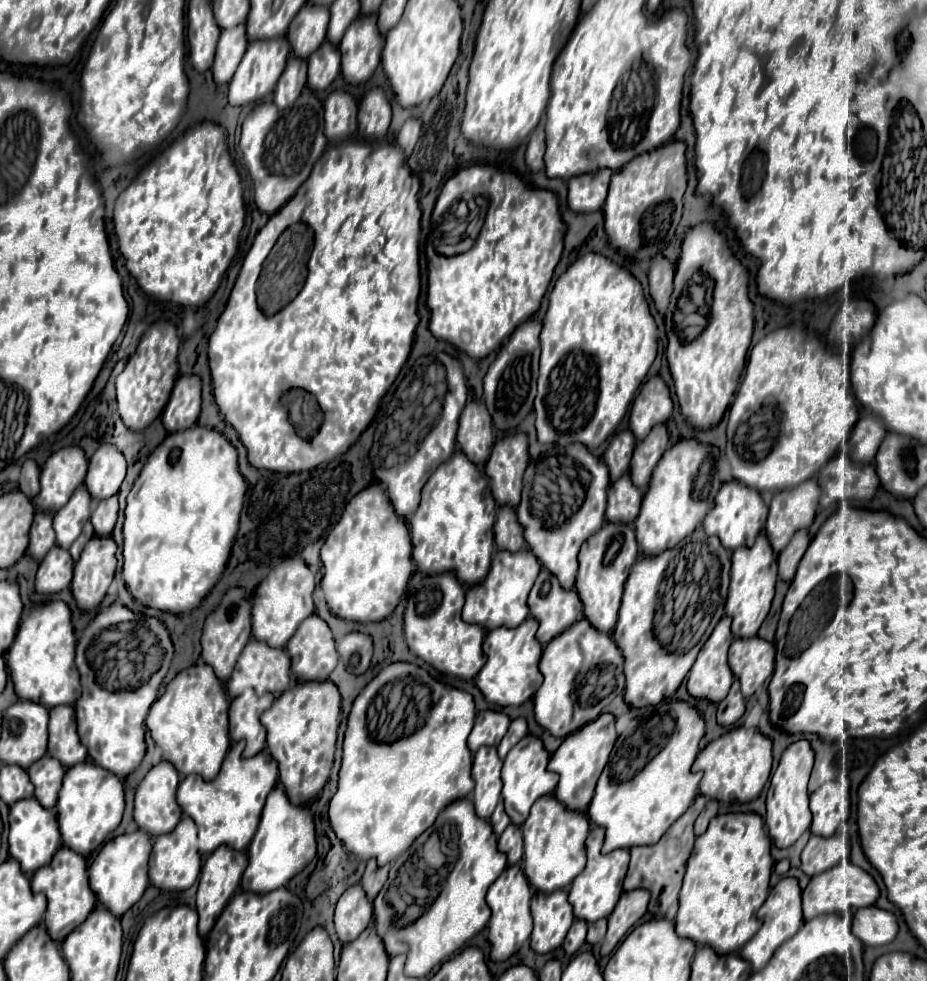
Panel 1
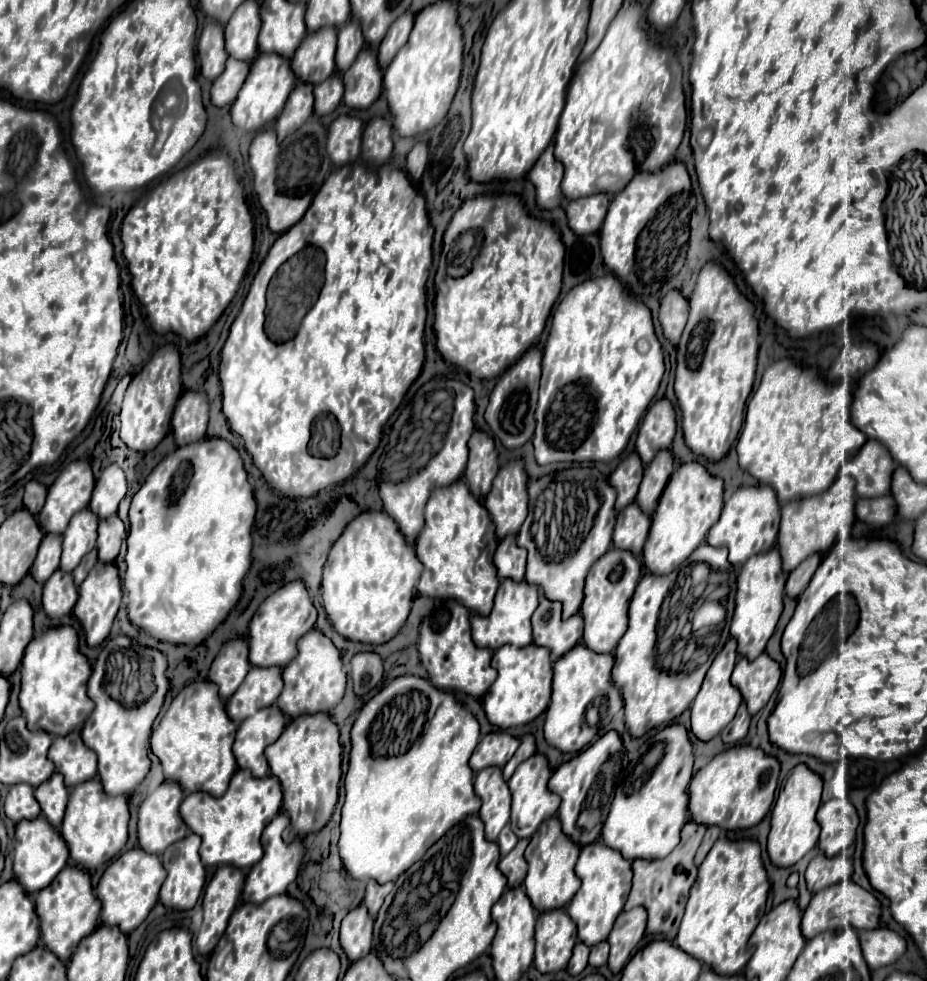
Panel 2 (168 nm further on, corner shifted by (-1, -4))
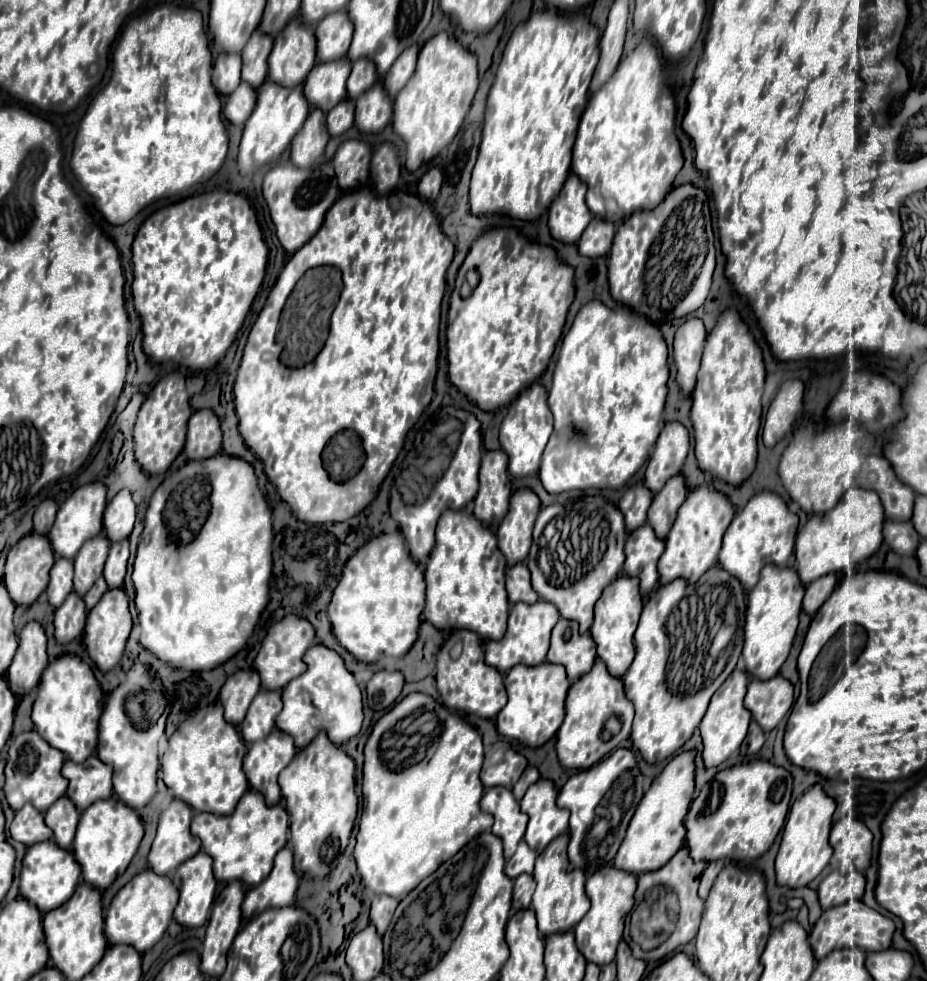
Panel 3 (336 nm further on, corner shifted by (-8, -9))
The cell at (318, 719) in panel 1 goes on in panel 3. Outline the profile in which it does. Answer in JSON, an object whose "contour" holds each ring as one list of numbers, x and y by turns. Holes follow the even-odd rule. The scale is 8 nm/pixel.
{"contour":[[321,730,313,742,301,748,291,764,279,776,281,794,289,810,291,820,291,850,295,854,295,868,312,879,321,879,330,873,330,866,321,858,321,842,333,834,341,851,347,847,349,834,357,816,355,796,355,762,341,746,329,742,325,730]]}

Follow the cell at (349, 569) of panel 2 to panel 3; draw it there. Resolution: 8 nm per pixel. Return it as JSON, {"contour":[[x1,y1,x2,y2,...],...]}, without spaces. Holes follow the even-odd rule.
{"contour":[[399,530,383,532,357,548,343,566,329,604,329,620,339,644,359,662,377,662,383,656,401,658,417,640,425,606,423,568,415,562]]}

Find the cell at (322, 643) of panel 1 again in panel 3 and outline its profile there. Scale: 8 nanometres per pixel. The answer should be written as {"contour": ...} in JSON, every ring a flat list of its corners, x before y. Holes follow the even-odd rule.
{"contour":[[315,644,305,652,305,664,307,670,283,688,283,710,277,716,277,728,291,734,297,748,305,748,321,728,333,744,341,744,361,730,363,704,359,684,345,668,343,658,323,644]]}

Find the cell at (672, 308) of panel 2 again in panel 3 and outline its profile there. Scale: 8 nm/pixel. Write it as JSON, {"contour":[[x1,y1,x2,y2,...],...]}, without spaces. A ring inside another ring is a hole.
{"contour":[[685,316,677,326,673,338,673,360,677,364,677,384,683,394,691,394,695,388,695,376,701,362,701,350,705,342,705,326,695,316]]}

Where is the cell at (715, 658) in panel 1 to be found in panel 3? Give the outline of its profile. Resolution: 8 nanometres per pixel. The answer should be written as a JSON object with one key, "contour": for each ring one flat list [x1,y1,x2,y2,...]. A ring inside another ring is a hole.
{"contour":[[735,668,731,672,731,676,721,684,721,688,713,694,713,698,709,702,709,708,707,708,707,712,701,720,701,726,699,726,701,736,703,736,703,760,705,760,707,768,719,766,723,760,727,760,741,746,741,742,747,734,747,726,751,722,751,714,743,706,747,682,749,682,747,672,741,670,741,668]]}

